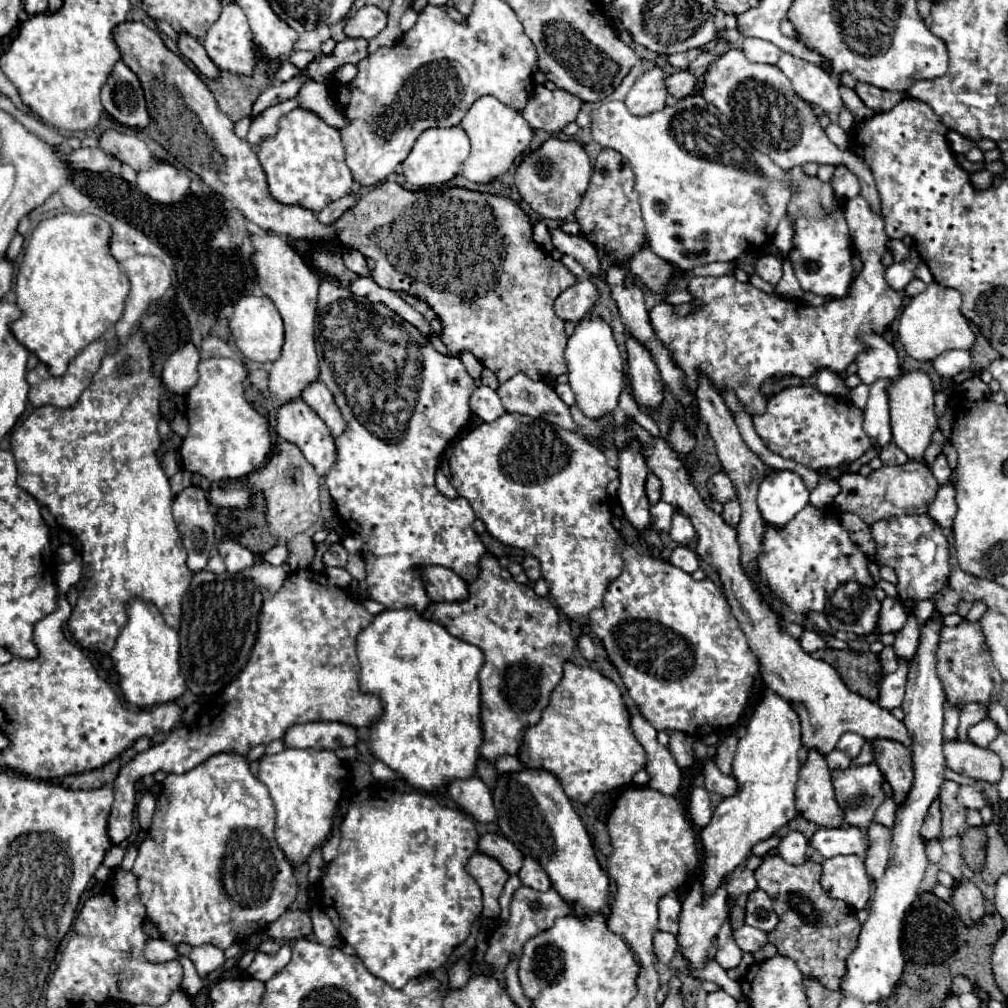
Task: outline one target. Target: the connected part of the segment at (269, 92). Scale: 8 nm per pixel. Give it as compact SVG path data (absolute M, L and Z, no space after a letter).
M291 79L291 81L281 83L281 85L271 85L269 89L265 89L265 91L259 95L259 99L255 101L249 117L251 117L251 119L257 119L265 109L279 105L281 101L293 99L295 93L299 91L299 87L301 87L301 79Z

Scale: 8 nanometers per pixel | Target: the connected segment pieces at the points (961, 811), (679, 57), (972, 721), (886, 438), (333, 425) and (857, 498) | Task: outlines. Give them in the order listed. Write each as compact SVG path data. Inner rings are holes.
M945 781L939 791L939 801L941 801L941 815L943 815L943 839L951 835L963 835L967 831L965 823L965 813L967 809L957 803L957 789L959 785L955 781Z
M693 49L693 51L687 51L687 53L675 53L669 57L669 65L675 67L675 69L687 69L687 65L691 61L695 61L703 51L701 49Z
M967 705L965 709L963 709L963 713L961 713L961 723L959 723L959 737L957 739L965 739L967 737L967 731L969 731L969 727L973 727L973 725L977 725L983 717L987 717L987 711L985 711L985 707L981 707L981 705Z
M879 379L869 387L869 401L865 407L865 423L863 429L871 439L871 445L879 451L893 441L891 425L889 425L889 405L885 387L889 385L887 379Z
M313 381L311 385L307 385L301 399L325 421L333 437L339 437L345 431L345 421L341 417L341 411L335 405L333 395L321 381Z
M911 461L899 467L883 465L881 469L871 471L869 477L863 477L861 473L845 473L839 477L839 483L841 493L835 497L835 507L857 513L869 525L901 515L923 515L939 491L939 483L935 481L931 469L919 461ZM887 489L891 489L891 495L887 495Z

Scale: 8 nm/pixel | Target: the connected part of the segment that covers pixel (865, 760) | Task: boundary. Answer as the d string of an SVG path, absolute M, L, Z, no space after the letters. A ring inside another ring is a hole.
M867 741L867 743L865 743L865 747L861 749L861 755L859 755L857 759L853 759L853 761L851 761L851 763L853 763L851 767L859 767L859 765L869 765L871 761L873 761L873 747L871 747L871 743Z

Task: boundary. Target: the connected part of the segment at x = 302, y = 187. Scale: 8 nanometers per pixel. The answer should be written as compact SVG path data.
M293 109L279 121L279 131L273 139L265 139L255 147L255 153L263 165L263 171L267 175L269 191L271 195L285 205L301 205L305 209L311 209L319 213L325 205L341 199L353 189L353 177L351 171L345 165L345 149L341 145L339 131L329 127L323 119L313 115L311 111L305 109Z

